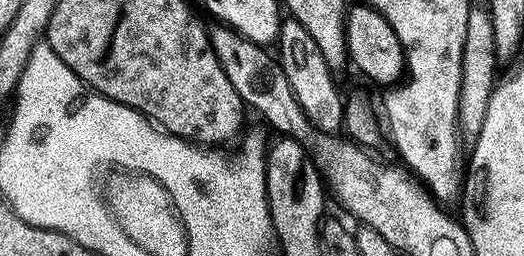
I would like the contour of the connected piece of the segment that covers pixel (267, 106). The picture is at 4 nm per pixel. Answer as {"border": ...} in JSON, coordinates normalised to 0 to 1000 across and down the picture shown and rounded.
{"border":[[[405,86],[395,98],[395,113],[410,219],[431,273],[431,297],[447,336],[452,379],[496,438],[536,527],[557,531],[574,555],[586,547],[599,520],[597,488],[574,430],[532,238],[521,215],[517,223],[502,176],[454,137],[431,94]]]}

